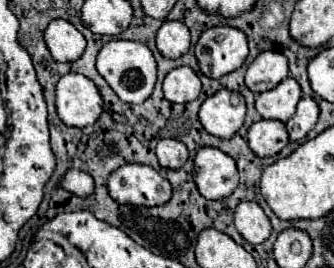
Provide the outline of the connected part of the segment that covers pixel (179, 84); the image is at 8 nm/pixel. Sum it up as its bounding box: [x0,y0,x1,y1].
[164,66,202,104]

